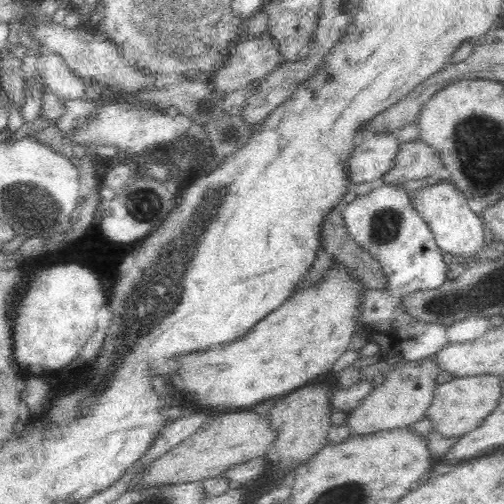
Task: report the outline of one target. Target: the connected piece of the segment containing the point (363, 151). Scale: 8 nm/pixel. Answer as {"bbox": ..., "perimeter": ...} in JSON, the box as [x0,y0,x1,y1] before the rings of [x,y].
{"bbox":[345,131,400,188],"perimeter":[[[395,131],[374,134],[355,146],[353,153],[345,160],[345,171],[352,188],[361,183],[377,184],[394,166],[400,144]]]}

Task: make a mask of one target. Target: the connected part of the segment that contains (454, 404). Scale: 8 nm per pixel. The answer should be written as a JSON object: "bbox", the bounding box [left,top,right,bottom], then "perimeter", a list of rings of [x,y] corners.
{"bbox":[426,376,502,438],"perimeter":[[[468,376],[453,378],[449,382],[438,384],[426,418],[432,422],[432,428],[444,438],[461,437],[472,432],[498,406],[502,392],[502,378],[499,376]]]}

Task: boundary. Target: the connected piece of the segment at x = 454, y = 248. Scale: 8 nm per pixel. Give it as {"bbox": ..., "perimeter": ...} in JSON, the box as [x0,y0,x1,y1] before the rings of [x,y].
{"bbox":[411,180,484,256],"perimeter":[[[448,180],[440,181],[411,192],[411,204],[428,223],[436,244],[442,253],[472,256],[484,246],[484,231],[479,213],[472,212],[468,199]]]}

